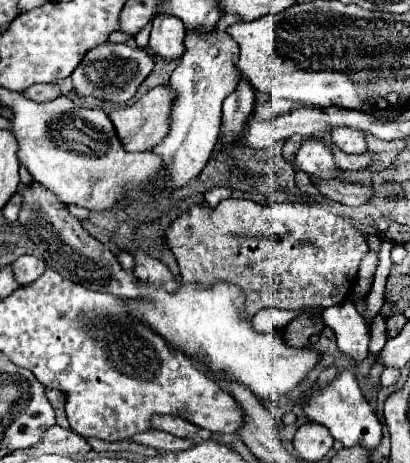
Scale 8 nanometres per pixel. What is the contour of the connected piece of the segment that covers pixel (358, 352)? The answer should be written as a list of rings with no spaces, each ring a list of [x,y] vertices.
[[[351,301],[325,309],[325,313],[321,313],[321,319],[337,333],[339,349],[345,349],[345,353],[349,353],[357,363],[367,357],[369,331],[365,319],[357,313]]]

